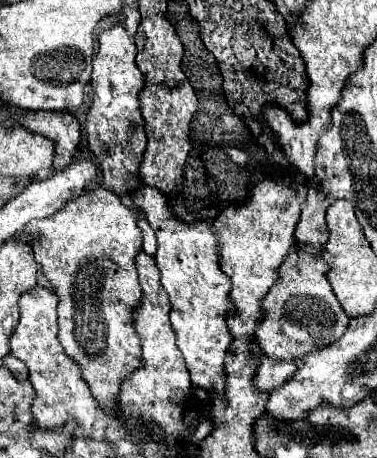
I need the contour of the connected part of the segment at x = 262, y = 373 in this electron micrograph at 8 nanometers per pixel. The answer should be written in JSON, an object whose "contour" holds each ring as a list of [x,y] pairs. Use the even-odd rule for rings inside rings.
{"contour":[[[250,341],[250,357],[258,361],[258,367],[256,367],[256,375],[254,375],[254,387],[258,391],[274,391],[278,389],[278,385],[284,385],[290,375],[296,373],[298,365],[296,361],[270,361],[266,357],[266,353],[260,351],[260,345],[258,341]]]}

